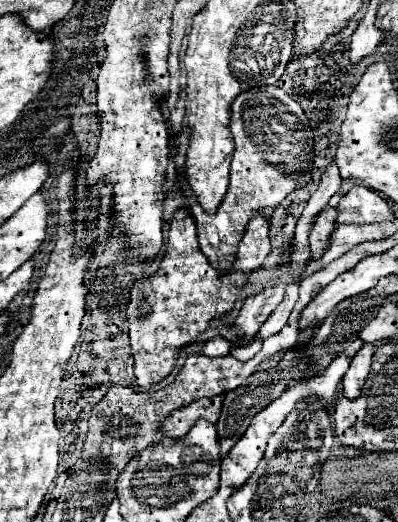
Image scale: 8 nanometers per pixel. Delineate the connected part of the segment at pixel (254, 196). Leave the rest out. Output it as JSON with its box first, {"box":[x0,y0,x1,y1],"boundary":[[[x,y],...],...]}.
{"box":[172,86,314,270],"boundary":[[[262,86],[238,94],[230,108],[230,132],[236,142],[230,166],[230,184],[216,214],[206,214],[202,210],[196,194],[184,180],[184,160],[192,136],[190,128],[184,126],[174,134],[172,162],[178,170],[178,184],[188,198],[192,216],[196,220],[200,250],[218,270],[232,268],[232,258],[236,258],[236,242],[240,240],[248,218],[256,210],[276,208],[292,190],[304,186],[310,180],[314,158],[314,134],[306,114],[302,112],[302,106],[278,86]]]}

